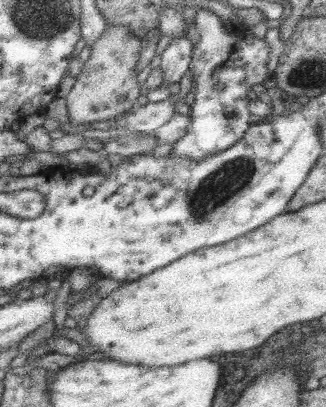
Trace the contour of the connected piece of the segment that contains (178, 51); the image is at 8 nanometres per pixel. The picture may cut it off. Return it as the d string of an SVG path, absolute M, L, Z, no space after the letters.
M187 37L174 39L168 45L168 48L162 53L161 67L165 73L165 80L161 89L163 95L151 95L151 101L163 102L172 97L169 91L169 85L178 83L190 72L192 65L192 56L196 47L193 47L193 41Z

